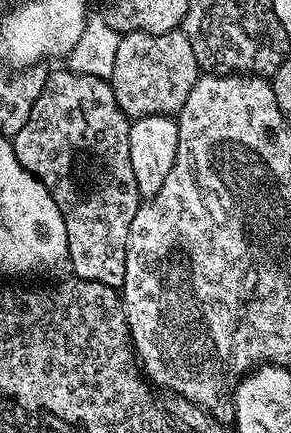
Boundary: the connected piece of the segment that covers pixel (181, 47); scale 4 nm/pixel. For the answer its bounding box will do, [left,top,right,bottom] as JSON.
[108,29,200,120]

